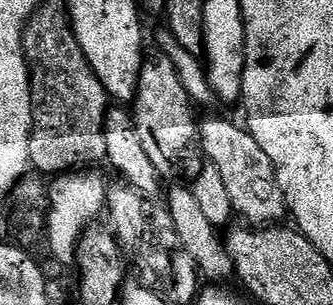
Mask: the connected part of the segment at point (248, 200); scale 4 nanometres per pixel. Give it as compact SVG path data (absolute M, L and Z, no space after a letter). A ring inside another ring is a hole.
M209 117L200 122L199 125L199 149L205 152L205 161L219 171L223 183L227 187L227 196L233 204L234 214L238 218L242 217L242 222L248 223L253 227L277 227L289 213L289 204L285 202L283 187L279 187L279 175L275 163L271 163L267 151L255 143L253 136L249 134L248 128L244 124L236 125L233 121L224 121L221 117Z

